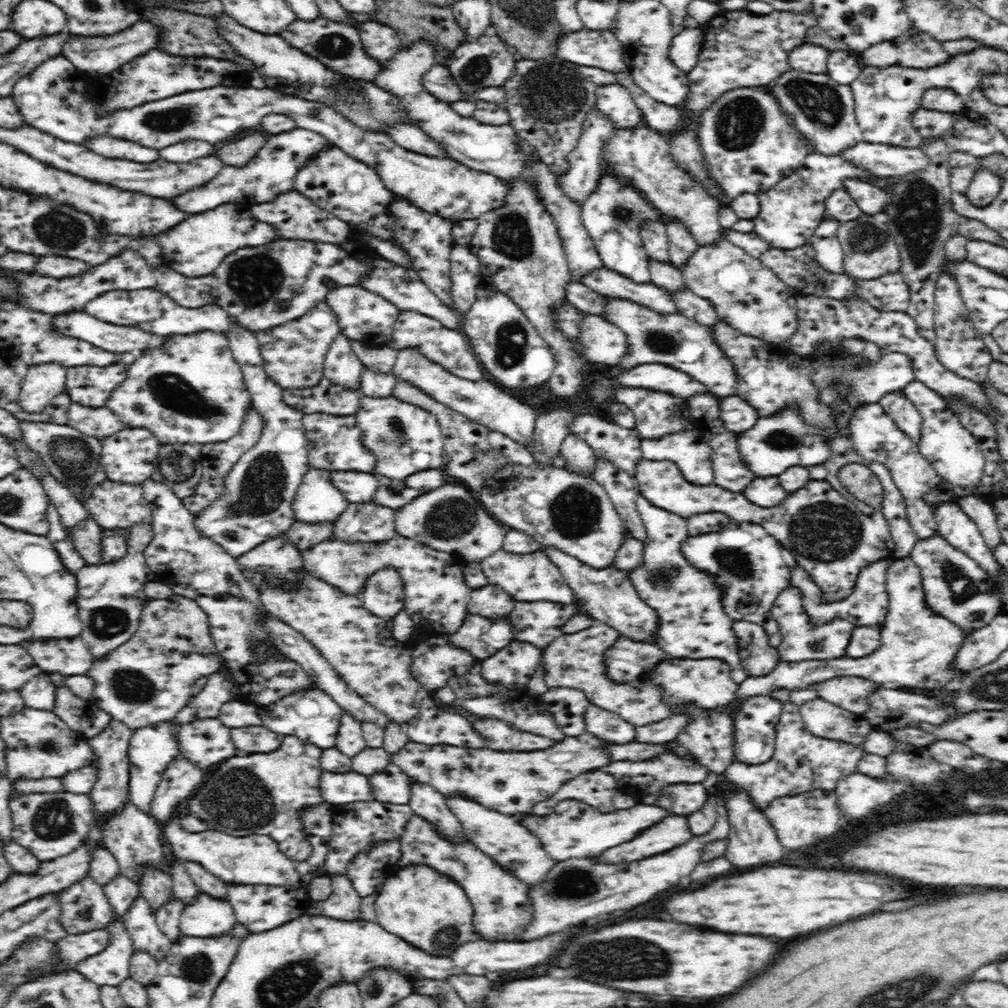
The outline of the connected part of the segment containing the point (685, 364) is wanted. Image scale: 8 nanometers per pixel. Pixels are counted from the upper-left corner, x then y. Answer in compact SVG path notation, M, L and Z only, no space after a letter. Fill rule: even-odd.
M605 297L605 322L627 336L627 351L619 365L626 370L640 364L665 364L708 386L714 396L732 396L736 388L735 366L716 344L708 328L678 313L658 313L628 299Z

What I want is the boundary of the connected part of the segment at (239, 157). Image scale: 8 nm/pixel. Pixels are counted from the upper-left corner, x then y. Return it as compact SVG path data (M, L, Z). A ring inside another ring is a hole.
M256 132L242 140L220 145L215 154L226 166L242 168L258 154L258 151L265 145L265 140L264 134Z

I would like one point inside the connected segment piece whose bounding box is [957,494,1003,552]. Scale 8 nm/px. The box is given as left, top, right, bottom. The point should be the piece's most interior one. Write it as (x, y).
(981, 512)

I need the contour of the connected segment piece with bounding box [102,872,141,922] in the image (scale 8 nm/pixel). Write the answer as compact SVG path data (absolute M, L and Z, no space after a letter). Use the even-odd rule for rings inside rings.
M120 872L106 884L103 884L102 888L117 918L123 922L123 918L126 911L129 910L132 901L141 894L139 886Z

